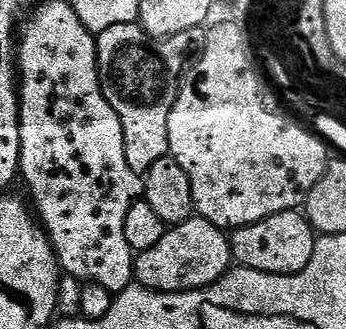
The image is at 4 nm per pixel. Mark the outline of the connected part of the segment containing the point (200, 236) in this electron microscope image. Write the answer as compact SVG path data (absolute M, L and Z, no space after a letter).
M193 216L180 226L174 226L164 231L164 238L154 244L154 248L141 250L134 258L134 278L139 285L147 290L155 290L157 294L185 294L192 290L205 290L219 282L233 265L232 244L229 235L219 230L210 220Z

